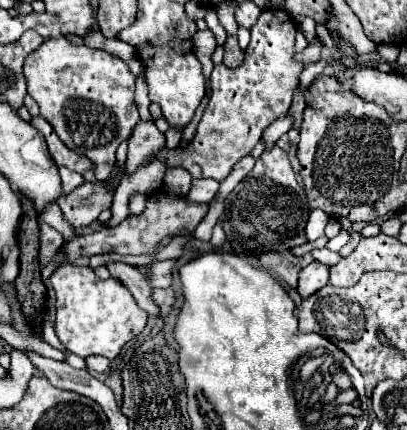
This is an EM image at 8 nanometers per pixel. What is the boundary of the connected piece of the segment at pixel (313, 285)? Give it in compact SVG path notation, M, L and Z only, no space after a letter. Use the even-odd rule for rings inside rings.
M313 261L311 265L307 265L301 275L299 275L299 295L301 297L309 297L311 293L319 291L321 287L325 287L329 283L329 265Z

